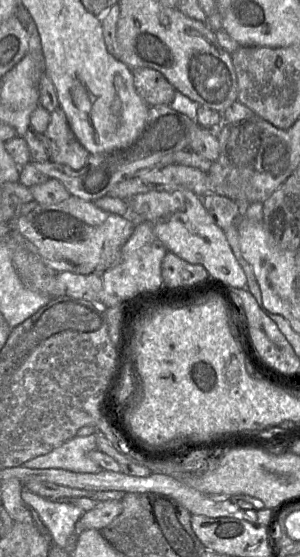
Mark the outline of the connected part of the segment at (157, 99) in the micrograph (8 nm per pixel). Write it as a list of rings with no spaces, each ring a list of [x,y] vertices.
[[[138,68],[132,73],[137,93],[149,106],[171,104],[176,90],[163,74],[151,68]]]

